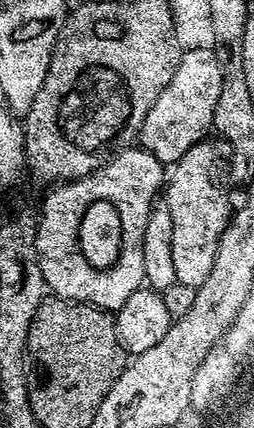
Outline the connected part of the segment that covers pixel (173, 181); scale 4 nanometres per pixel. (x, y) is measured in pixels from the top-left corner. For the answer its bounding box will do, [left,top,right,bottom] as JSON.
[164,143,232,287]

